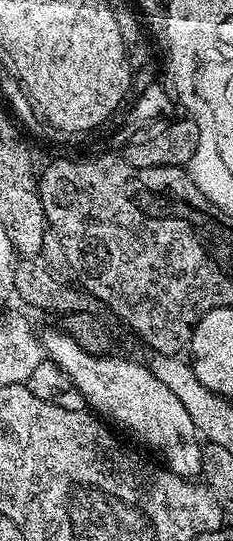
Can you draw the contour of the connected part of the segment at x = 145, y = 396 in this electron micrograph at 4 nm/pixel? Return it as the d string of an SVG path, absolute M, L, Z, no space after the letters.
M55 329L42 334L46 356L57 363L57 367L61 367L61 371L65 371L69 379L73 379L88 406L100 418L108 422L116 421L121 428L140 437L149 448L156 449L163 456L161 461L166 468L188 479L198 478L203 468L203 445L181 399L177 399L177 395L173 395L173 391L169 391L169 387L165 387L165 383L161 383L161 379L157 379L157 375L153 375L146 364L139 362L138 365L135 361L126 361L123 357L115 357L116 355L87 353L77 347L68 333Z

